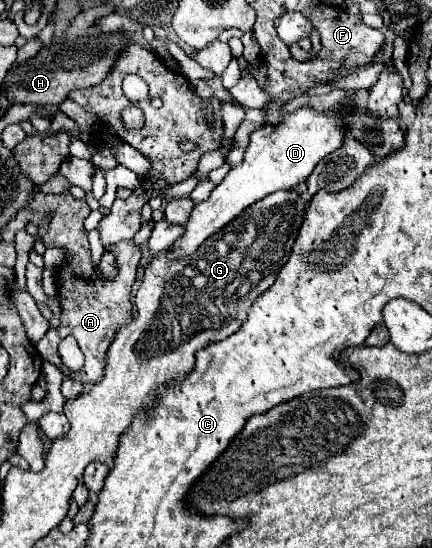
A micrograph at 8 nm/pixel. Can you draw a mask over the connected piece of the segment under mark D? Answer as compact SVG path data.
M304 106L292 114L282 114L278 122L272 126L262 126L250 134L250 144L244 152L244 160L240 166L234 166L226 178L214 188L214 192L190 214L190 220L184 224L184 236L176 240L176 256L188 256L198 250L198 246L210 238L214 232L224 228L230 220L234 220L242 210L262 200L264 196L276 190L290 190L312 174L314 166L338 150L346 138L346 122L342 116L316 112L310 106Z

